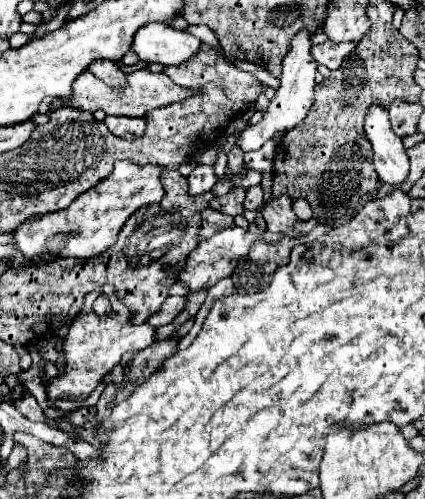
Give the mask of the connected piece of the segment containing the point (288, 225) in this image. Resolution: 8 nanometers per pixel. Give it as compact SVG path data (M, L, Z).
M280 196L276 200L268 200L262 208L262 216L266 220L268 232L280 232L280 234L298 234L300 232L300 220L292 212L292 200L288 196Z

